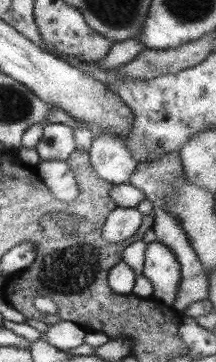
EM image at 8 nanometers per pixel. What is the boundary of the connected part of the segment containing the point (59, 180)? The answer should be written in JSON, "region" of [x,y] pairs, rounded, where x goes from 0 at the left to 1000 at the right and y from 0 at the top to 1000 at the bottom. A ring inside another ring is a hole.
{"region":[[[181,445],[153,467],[250,547],[333,558],[361,541],[361,511],[306,445]]]}

